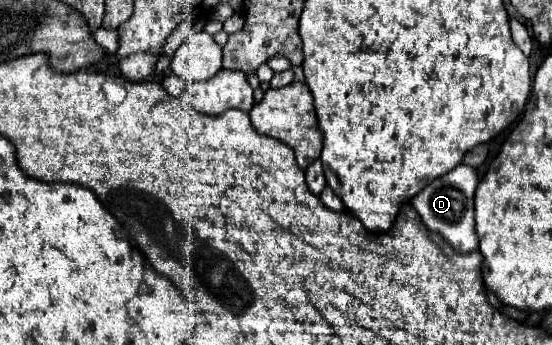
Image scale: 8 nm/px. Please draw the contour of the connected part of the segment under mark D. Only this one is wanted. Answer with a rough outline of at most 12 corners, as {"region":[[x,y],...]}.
{"region":[[458,164],[412,198],[456,252],[478,248],[476,170]]}

